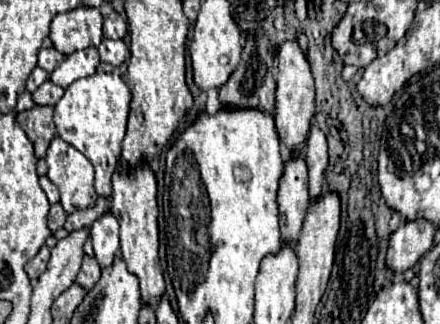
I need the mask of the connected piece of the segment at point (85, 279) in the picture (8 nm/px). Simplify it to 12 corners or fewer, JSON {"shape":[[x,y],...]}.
{"shape":[[84,255],[76,283],[86,291],[100,279],[100,265]]}

